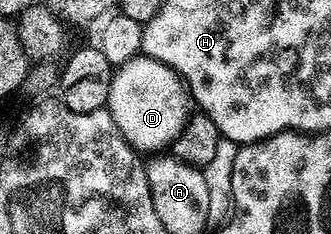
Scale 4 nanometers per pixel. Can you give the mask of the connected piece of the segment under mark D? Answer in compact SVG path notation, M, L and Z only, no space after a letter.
M140 54L115 71L106 108L120 134L135 150L142 154L158 154L173 145L192 114L192 101L186 85L171 68Z

